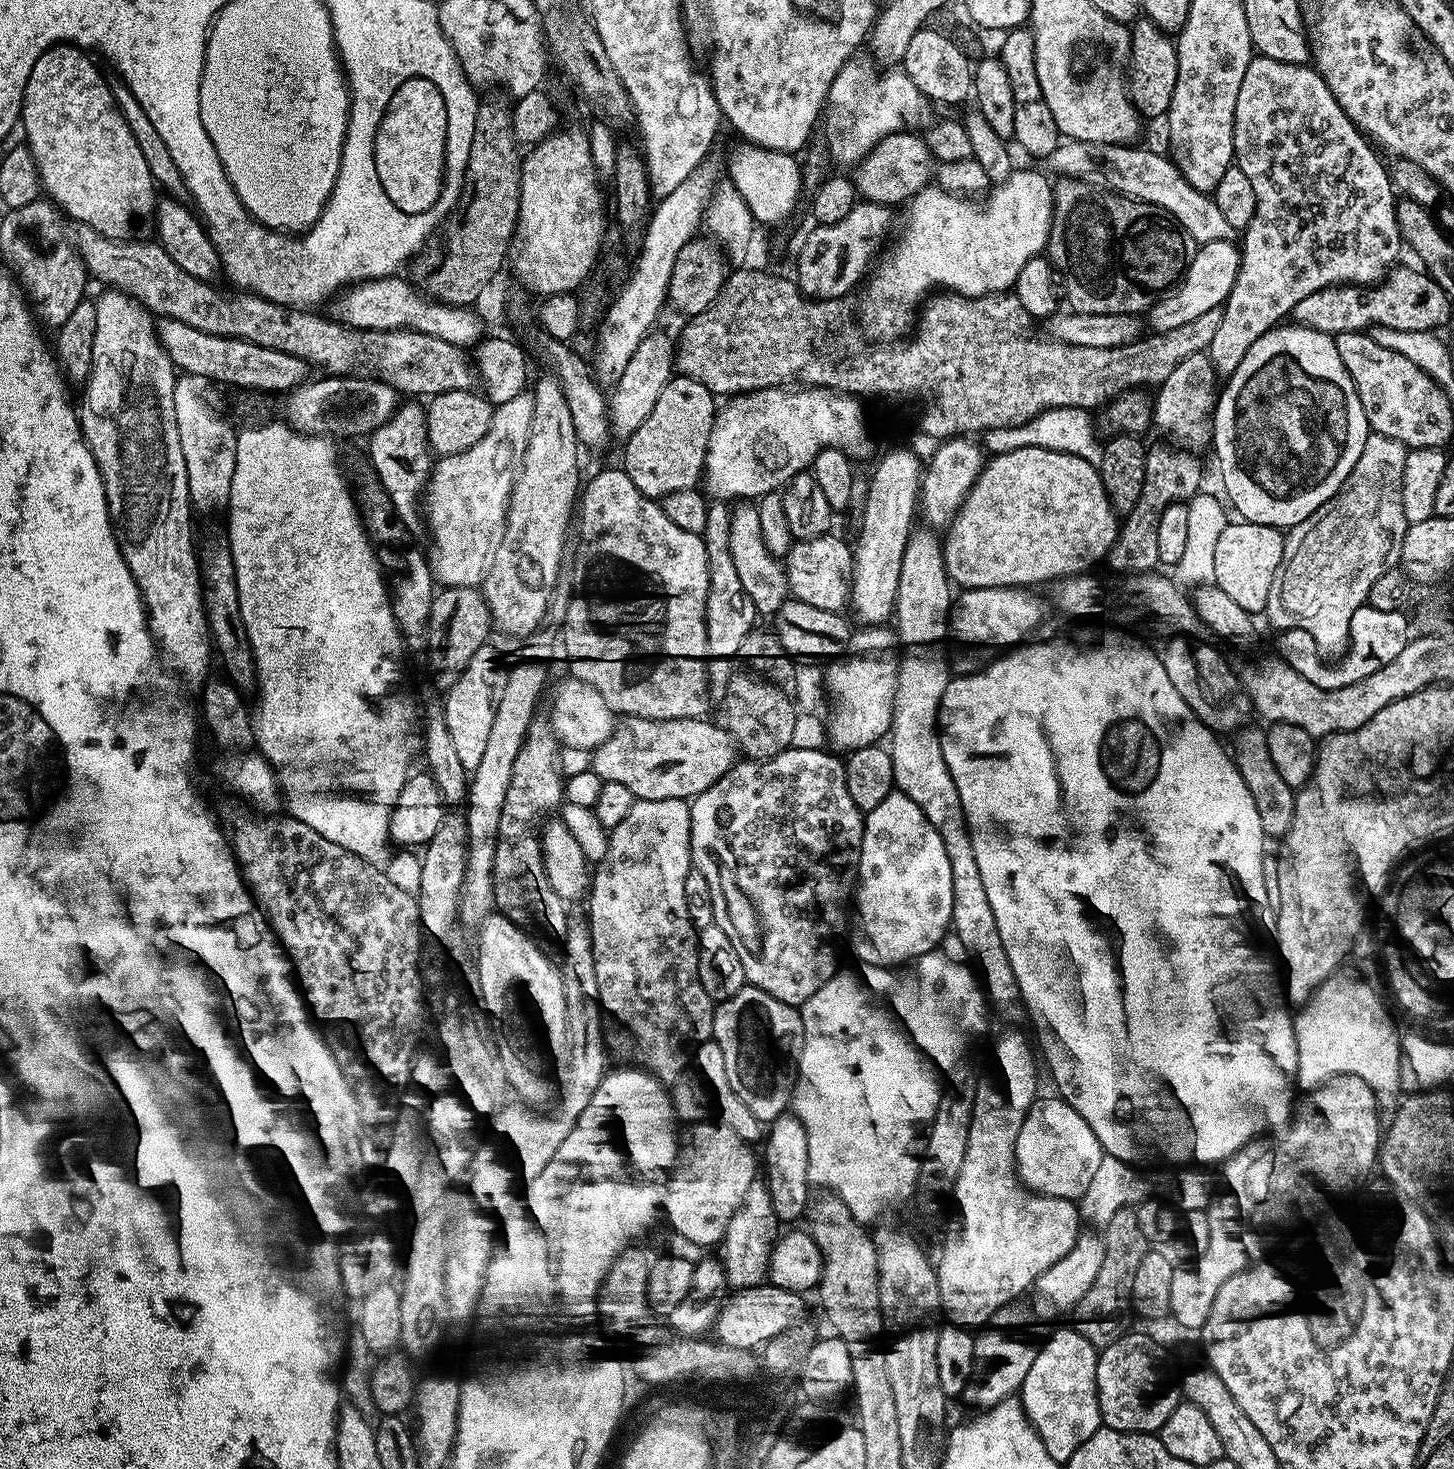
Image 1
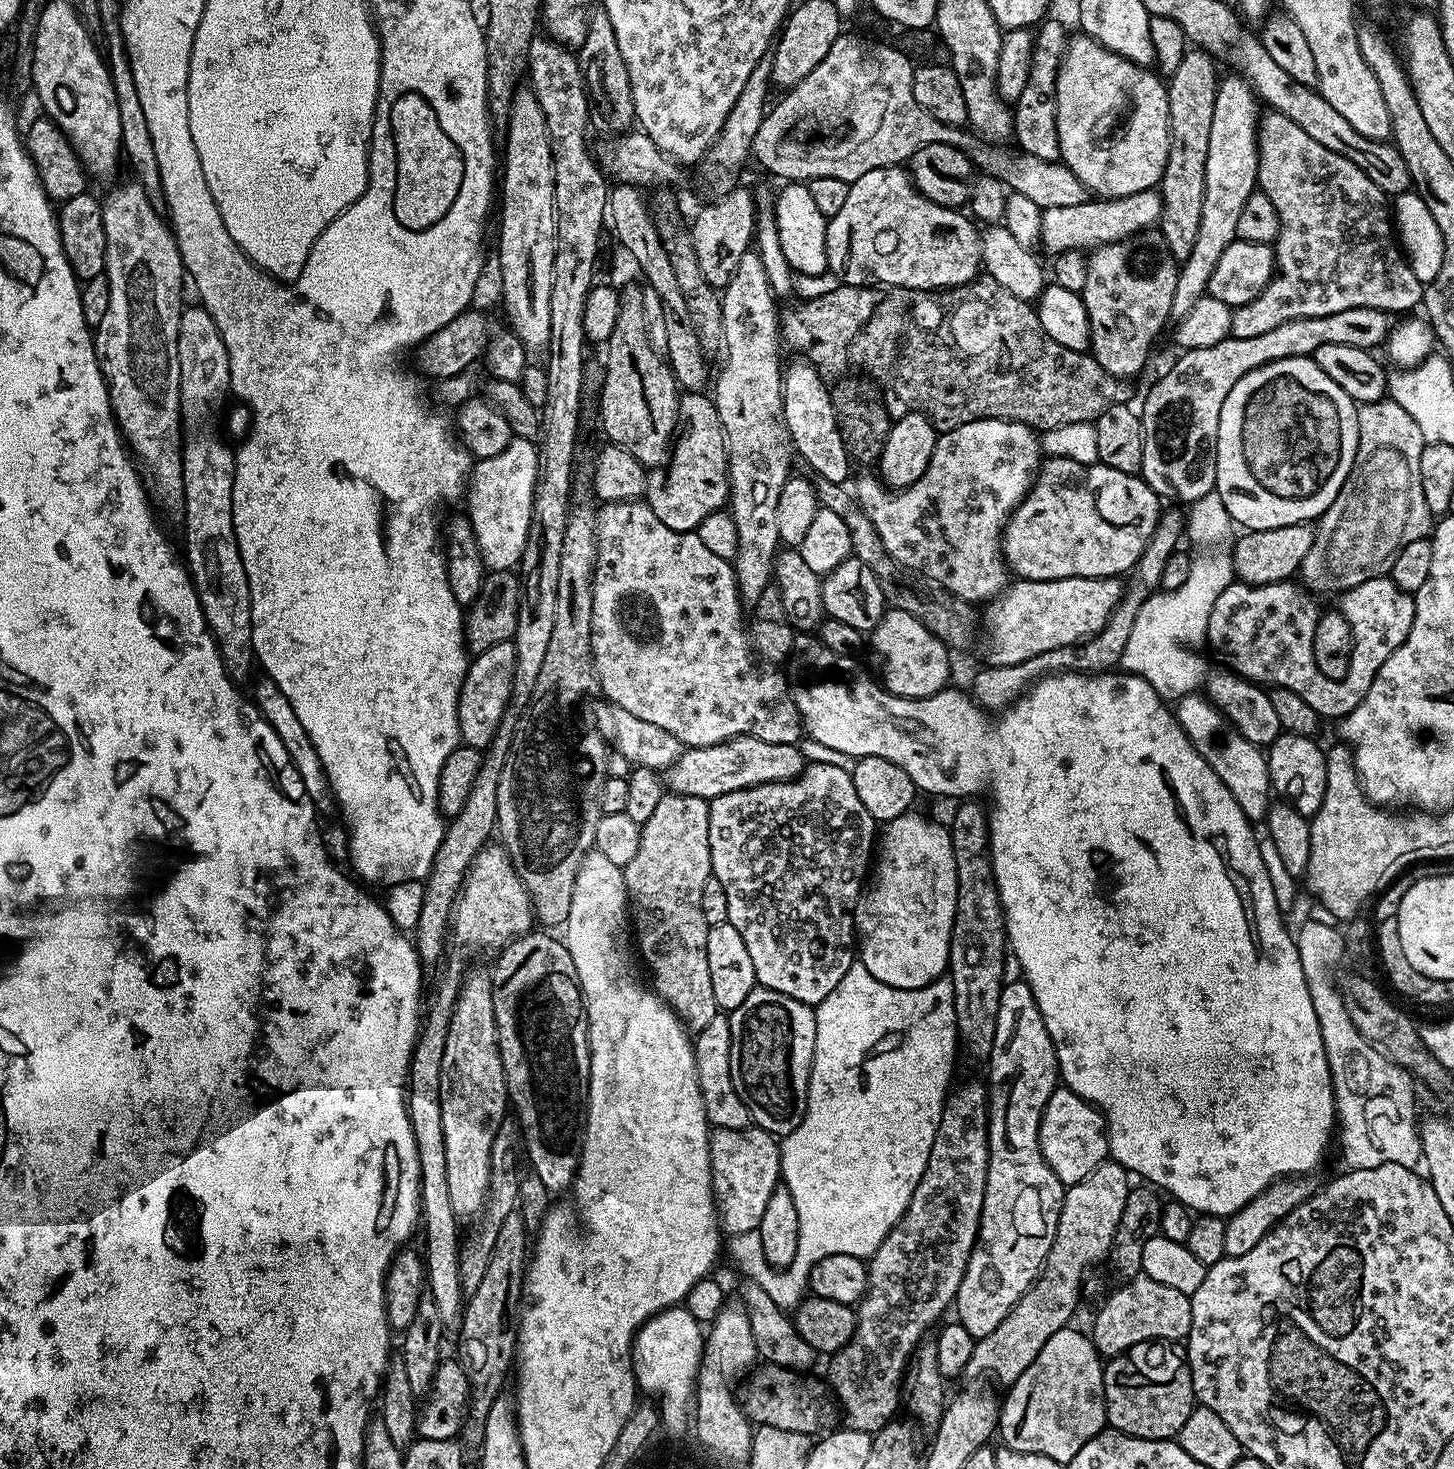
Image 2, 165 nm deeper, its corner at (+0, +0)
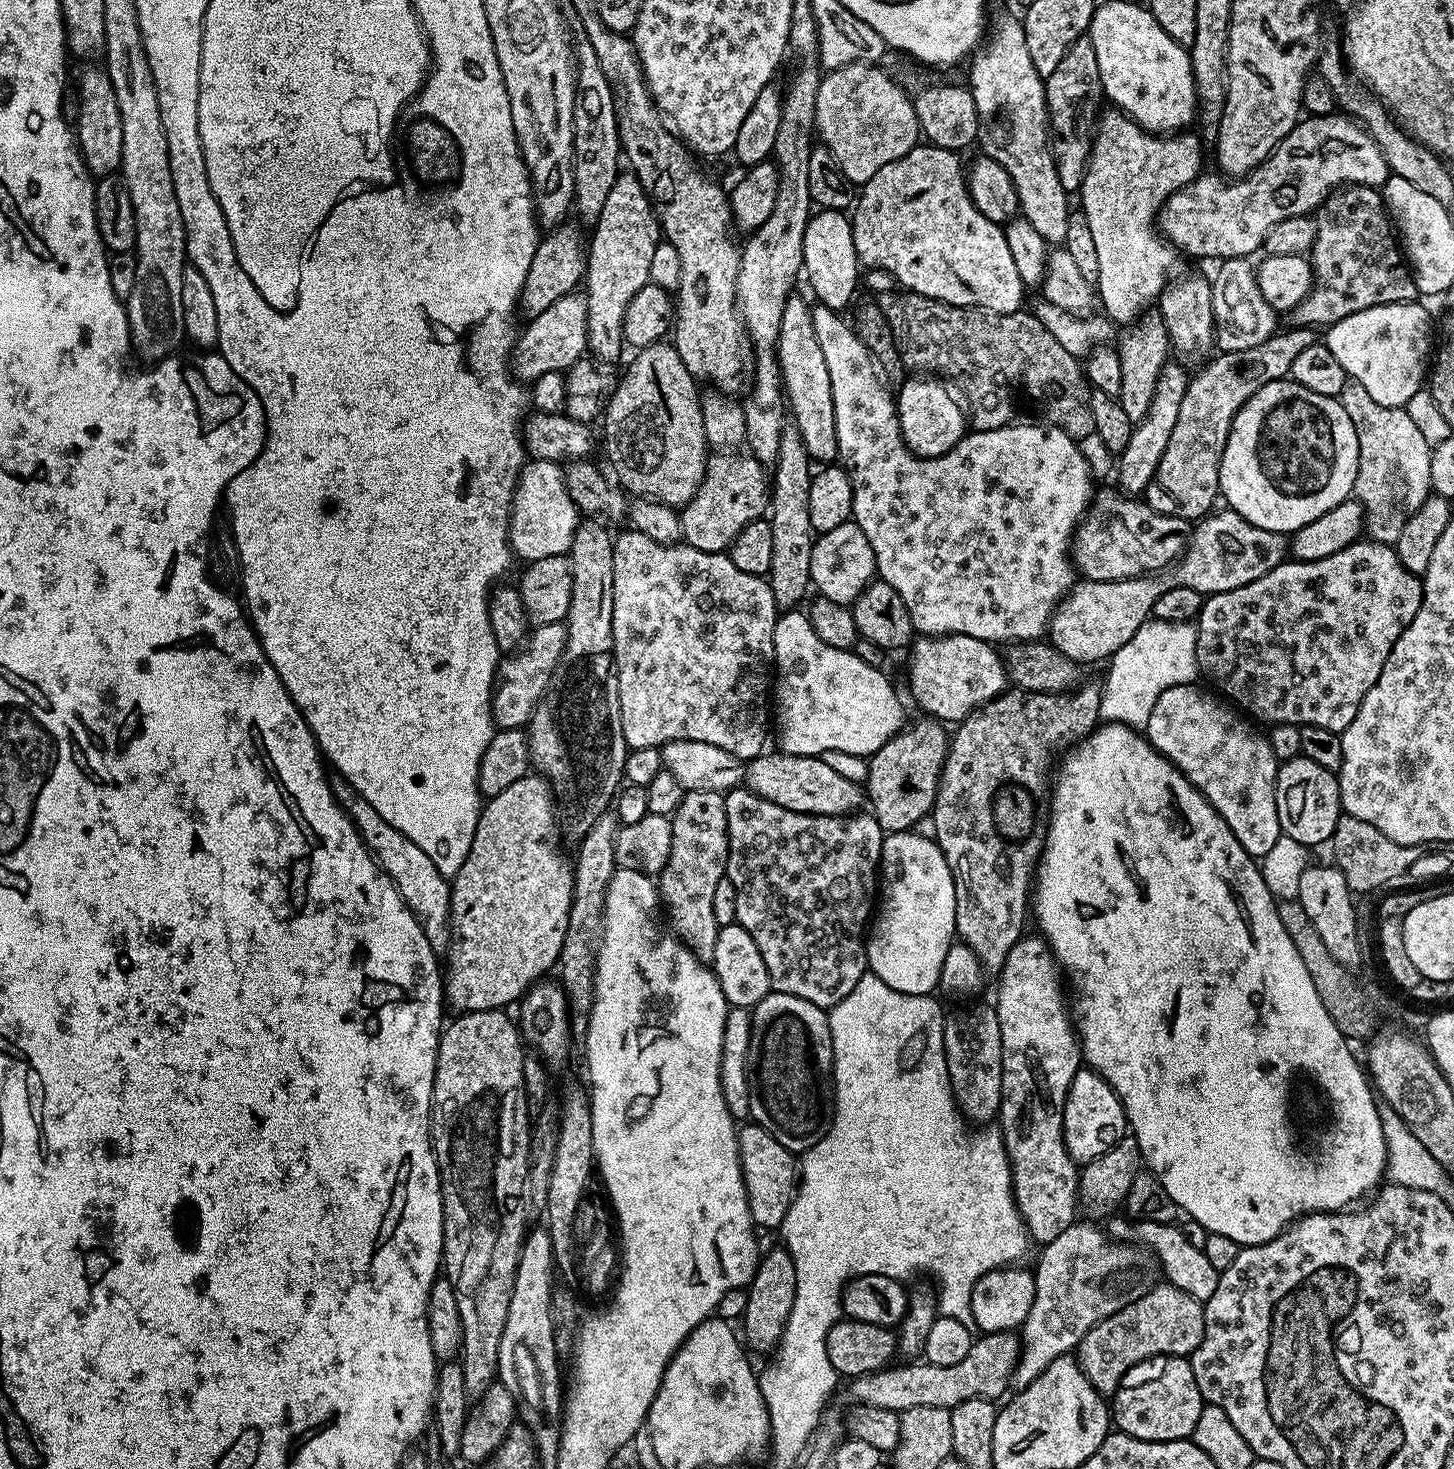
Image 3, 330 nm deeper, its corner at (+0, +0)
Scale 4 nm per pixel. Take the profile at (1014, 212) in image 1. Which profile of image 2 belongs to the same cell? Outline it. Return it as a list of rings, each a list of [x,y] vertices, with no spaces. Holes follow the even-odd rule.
[[[1149,190],[1123,196],[1118,200],[1109,200],[1107,198],[1090,198],[1085,204],[1078,206],[1058,206],[1057,208],[1043,209],[1042,218],[1042,248],[1045,248],[1049,254],[1065,252],[1071,248],[1081,250],[1095,250],[1102,244],[1117,244],[1119,240],[1126,240],[1140,233],[1155,229],[1160,222],[1160,215],[1164,210],[1164,200],[1159,191]]]

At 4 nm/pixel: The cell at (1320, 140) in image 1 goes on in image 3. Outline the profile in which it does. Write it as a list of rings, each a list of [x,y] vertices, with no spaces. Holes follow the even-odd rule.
[[[1353,184],[1336,190],[1320,205],[1314,216],[1316,237],[1312,243],[1312,289],[1307,298],[1290,311],[1291,323],[1298,328],[1312,328],[1316,324],[1331,326],[1350,314],[1358,314],[1379,304],[1406,304],[1417,299],[1416,280],[1402,255],[1401,245],[1394,235],[1394,225],[1388,215],[1384,197],[1375,188]]]

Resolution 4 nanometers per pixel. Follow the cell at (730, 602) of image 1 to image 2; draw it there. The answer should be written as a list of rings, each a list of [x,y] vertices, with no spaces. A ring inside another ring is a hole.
[[[749,250],[738,262],[738,270],[730,282],[722,289],[722,349],[724,365],[720,368],[720,377],[715,377],[714,403],[718,418],[724,431],[724,449],[728,451],[728,504],[738,526],[738,554],[734,561],[736,585],[741,601],[753,606],[762,597],[762,592],[774,580],[776,554],[781,547],[778,534],[778,497],[786,486],[793,471],[794,452],[790,447],[788,429],[784,426],[784,386],[782,383],[782,364],[780,368],[780,350],[782,351],[781,309],[776,309],[778,297],[770,286],[766,266],[762,264],[759,251]]]

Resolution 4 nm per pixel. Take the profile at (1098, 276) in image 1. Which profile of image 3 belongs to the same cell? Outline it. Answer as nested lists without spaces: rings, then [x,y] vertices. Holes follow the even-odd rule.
[[[1145,311],[1142,318],[1129,323],[1119,333],[1114,349],[1120,356],[1122,372],[1122,390],[1118,399],[1122,410],[1126,410],[1126,418],[1130,418],[1130,422],[1135,426],[1142,422],[1142,418],[1146,418],[1150,402],[1154,398],[1154,386],[1158,386],[1158,374],[1170,356],[1168,331],[1159,311]]]

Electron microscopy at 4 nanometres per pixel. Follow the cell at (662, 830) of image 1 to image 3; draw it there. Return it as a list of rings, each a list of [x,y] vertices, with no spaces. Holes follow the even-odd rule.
[[[710,790],[685,792],[682,802],[670,819],[672,821],[670,858],[663,870],[658,873],[658,896],[662,901],[663,911],[665,908],[669,918],[672,919],[671,927],[675,935],[684,941],[701,964],[708,966],[714,958],[714,942],[718,942],[718,934],[721,930],[718,922],[714,922],[714,889],[718,887],[718,882],[728,871],[728,827],[724,796]]]

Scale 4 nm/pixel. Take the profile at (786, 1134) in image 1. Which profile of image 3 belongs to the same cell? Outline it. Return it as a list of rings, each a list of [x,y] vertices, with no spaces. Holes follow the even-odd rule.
[[[783,1246],[772,1248],[761,1260],[759,1257],[752,1278],[752,1285],[747,1285],[746,1288],[748,1301],[742,1317],[742,1325],[744,1324],[742,1336],[753,1353],[756,1351],[772,1354],[779,1349],[780,1341],[784,1339],[786,1322],[794,1310],[794,1294],[796,1293],[794,1258]]]

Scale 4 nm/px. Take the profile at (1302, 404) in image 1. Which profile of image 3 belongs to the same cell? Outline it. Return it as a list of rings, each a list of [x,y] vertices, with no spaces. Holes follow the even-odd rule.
[[[1291,378],[1275,380],[1274,382],[1266,382],[1266,386],[1262,386],[1262,390],[1258,390],[1240,407],[1234,422],[1230,426],[1230,434],[1220,463],[1219,495],[1226,498],[1228,508],[1231,511],[1238,513],[1242,518],[1246,518],[1254,526],[1271,532],[1291,534],[1298,531],[1302,526],[1314,522],[1314,518],[1322,518],[1322,514],[1326,514],[1326,510],[1338,506],[1342,501],[1353,495],[1359,465],[1358,434],[1354,430],[1354,422],[1350,422],[1350,414],[1346,414],[1346,410],[1340,405],[1339,399],[1334,396],[1314,394],[1314,390],[1306,390],[1306,386],[1294,382]]]

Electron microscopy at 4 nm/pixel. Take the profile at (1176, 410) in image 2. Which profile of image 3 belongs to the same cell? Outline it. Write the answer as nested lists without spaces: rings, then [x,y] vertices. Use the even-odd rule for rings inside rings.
[[[1289,327],[1289,332],[1277,331],[1266,342],[1258,342],[1258,346],[1250,346],[1250,350],[1234,350],[1213,355],[1199,369],[1197,376],[1193,375],[1186,386],[1186,395],[1182,397],[1182,407],[1178,409],[1178,422],[1170,434],[1170,442],[1166,442],[1166,454],[1162,454],[1162,462],[1158,462],[1158,470],[1148,483],[1146,503],[1155,512],[1167,516],[1177,516],[1189,522],[1199,521],[1213,511],[1212,503],[1220,491],[1220,463],[1224,447],[1230,434],[1230,426],[1238,414],[1238,410],[1266,382],[1283,380],[1291,373],[1294,358],[1306,350],[1306,346],[1317,343],[1318,336],[1312,328]]]

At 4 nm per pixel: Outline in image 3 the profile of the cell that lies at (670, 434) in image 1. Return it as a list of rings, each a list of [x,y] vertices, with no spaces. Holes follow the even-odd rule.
[[[720,450],[709,455],[704,477],[694,494],[694,498],[690,498],[690,502],[684,505],[679,513],[680,535],[683,543],[689,544],[692,548],[697,548],[703,552],[727,553],[738,538],[740,531],[750,522],[761,519],[769,511],[770,476],[765,465],[751,454],[744,454],[744,457],[736,455],[740,454],[732,450]]]

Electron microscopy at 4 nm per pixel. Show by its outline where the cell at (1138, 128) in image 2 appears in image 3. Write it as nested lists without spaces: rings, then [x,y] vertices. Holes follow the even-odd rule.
[[[1111,110],[1100,120],[1100,125],[1094,128],[1094,139],[1092,142],[1092,153],[1088,155],[1088,169],[1084,175],[1084,181],[1078,193],[1079,211],[1084,213],[1086,222],[1090,222],[1090,235],[1094,238],[1094,246],[1098,253],[1098,278],[1094,282],[1095,291],[1098,293],[1099,303],[1102,305],[1102,312],[1109,320],[1115,322],[1117,325],[1125,325],[1131,323],[1145,308],[1151,307],[1157,303],[1158,297],[1164,290],[1164,285],[1170,279],[1172,267],[1176,264],[1177,249],[1169,244],[1160,234],[1154,229],[1154,223],[1157,213],[1160,212],[1160,207],[1168,201],[1168,196],[1174,194],[1180,188],[1186,188],[1189,184],[1195,181],[1196,177],[1201,175],[1202,168],[1200,168],[1200,140],[1199,135],[1184,136],[1188,134],[1168,134],[1160,135],[1147,132],[1145,128],[1135,124],[1131,118],[1125,116],[1119,110]]]

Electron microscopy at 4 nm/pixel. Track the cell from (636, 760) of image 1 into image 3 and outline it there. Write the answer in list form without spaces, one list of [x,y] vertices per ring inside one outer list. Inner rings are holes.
[[[773,751],[773,756],[761,754],[746,764],[746,787],[755,796],[766,798],[786,810],[811,816],[842,816],[852,814],[866,800],[866,792],[857,781],[842,778],[819,756],[792,756]]]

